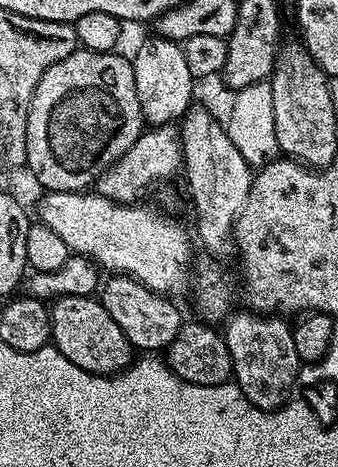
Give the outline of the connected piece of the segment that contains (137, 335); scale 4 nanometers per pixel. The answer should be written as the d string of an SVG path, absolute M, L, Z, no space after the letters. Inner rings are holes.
M112 274L109 279L109 282L107 279L103 283L98 297L106 312L110 312L111 318L118 323L118 328L126 332L126 340L130 340L132 347L140 352L167 351L174 336L178 336L182 321L179 308L172 303L175 301L171 297L156 294L128 274Z

